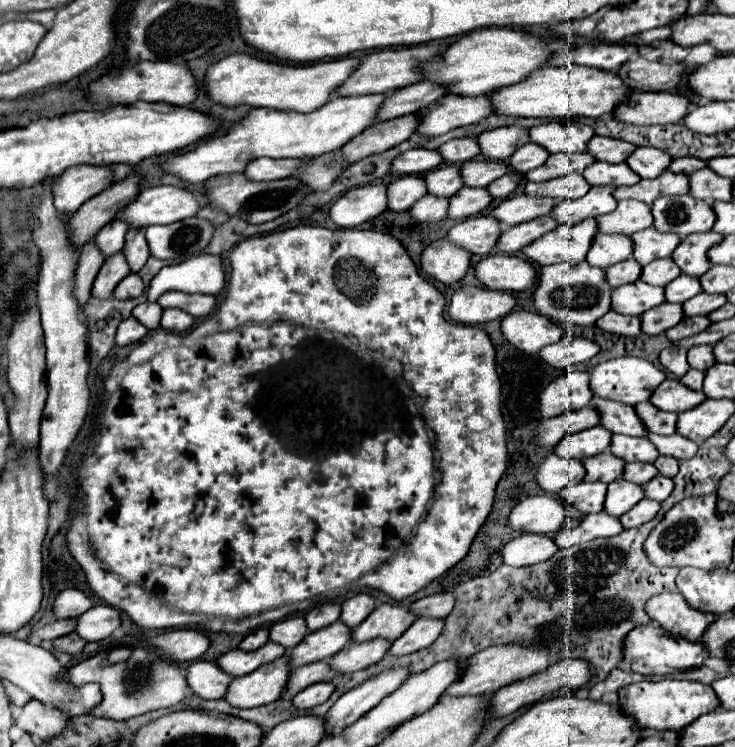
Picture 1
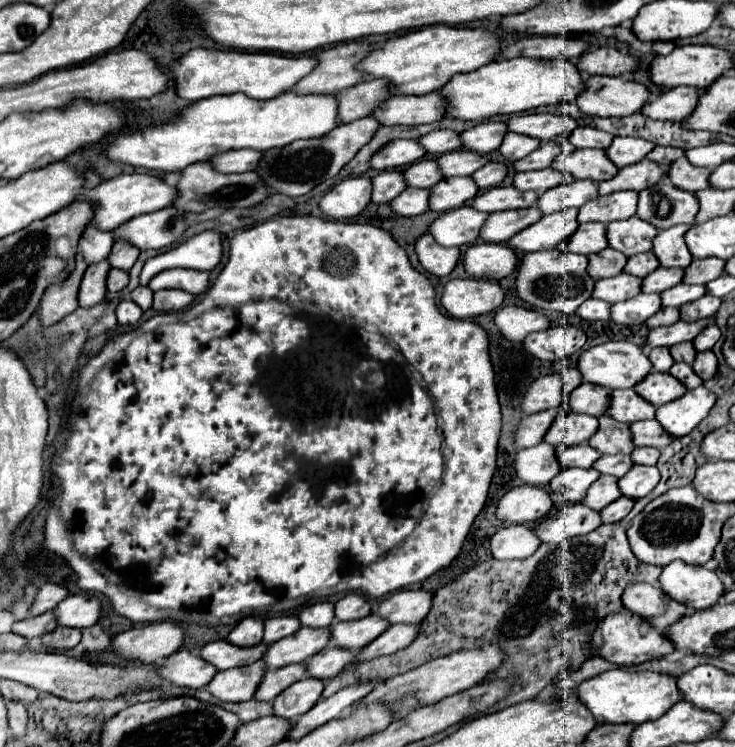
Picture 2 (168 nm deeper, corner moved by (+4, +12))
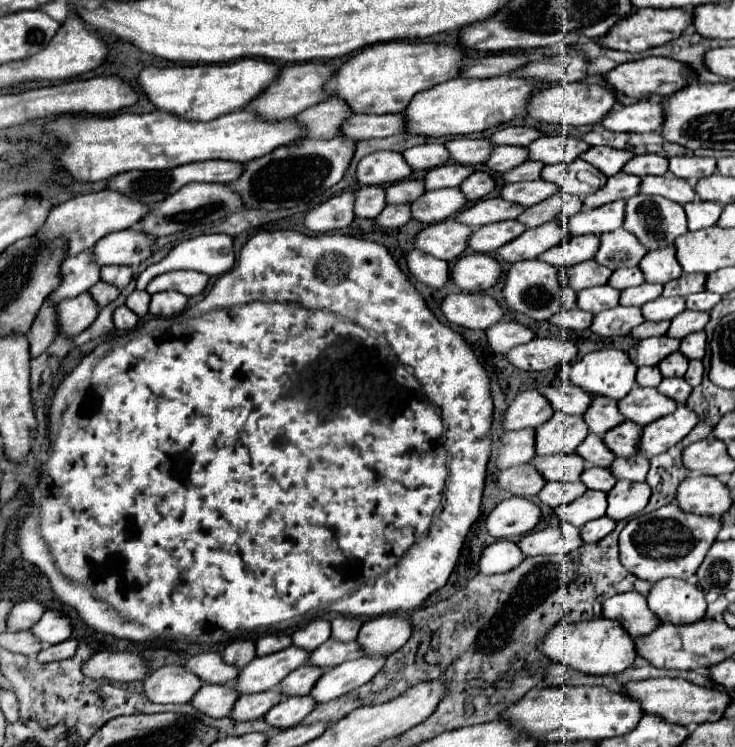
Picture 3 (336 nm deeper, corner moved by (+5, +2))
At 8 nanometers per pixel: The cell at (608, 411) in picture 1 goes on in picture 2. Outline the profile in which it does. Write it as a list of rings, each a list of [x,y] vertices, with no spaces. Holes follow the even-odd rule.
[[[582,382],[566,396],[566,406],[574,412],[584,412],[590,416],[602,416],[608,406],[608,390],[598,388],[598,384]]]

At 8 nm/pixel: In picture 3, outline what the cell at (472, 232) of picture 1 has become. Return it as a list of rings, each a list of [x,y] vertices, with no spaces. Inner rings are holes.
[[[449,218],[421,230],[415,238],[415,248],[441,260],[453,260],[465,252],[471,234],[473,228]]]

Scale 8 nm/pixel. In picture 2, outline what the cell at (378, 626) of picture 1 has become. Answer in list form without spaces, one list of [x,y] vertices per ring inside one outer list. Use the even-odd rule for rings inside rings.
[[[376,614],[366,616],[364,620],[352,622],[334,622],[330,626],[330,646],[346,648],[346,650],[360,650],[378,638],[388,628],[388,622],[378,618]]]

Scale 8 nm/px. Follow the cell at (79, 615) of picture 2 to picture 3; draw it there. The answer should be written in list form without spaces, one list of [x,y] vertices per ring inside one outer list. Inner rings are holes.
[[[45,610],[43,618],[31,628],[31,632],[47,644],[59,644],[71,638],[73,632],[73,624],[71,618],[63,612],[57,610]]]

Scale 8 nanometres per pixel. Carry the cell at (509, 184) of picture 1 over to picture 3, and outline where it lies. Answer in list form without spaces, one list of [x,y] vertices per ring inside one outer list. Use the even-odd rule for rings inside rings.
[[[473,172],[459,188],[465,192],[467,200],[477,202],[495,190],[495,180],[487,172]]]

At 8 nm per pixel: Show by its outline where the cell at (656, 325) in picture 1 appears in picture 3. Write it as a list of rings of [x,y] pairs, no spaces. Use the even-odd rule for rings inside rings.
[[[615,306],[613,310],[605,310],[595,316],[591,330],[599,336],[627,336],[631,330],[639,324],[643,324],[645,318],[641,314],[641,308],[635,306]]]

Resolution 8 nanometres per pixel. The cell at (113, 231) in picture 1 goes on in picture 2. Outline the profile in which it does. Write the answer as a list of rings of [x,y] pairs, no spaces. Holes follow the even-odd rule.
[[[88,226],[82,232],[82,240],[78,242],[78,254],[84,258],[86,264],[96,264],[108,258],[112,244],[114,244],[114,238],[110,232],[102,232],[94,226]]]

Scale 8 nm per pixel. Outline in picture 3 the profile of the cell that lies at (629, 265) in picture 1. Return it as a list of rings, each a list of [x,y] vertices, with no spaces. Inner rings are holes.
[[[589,260],[589,262],[581,262],[573,268],[569,268],[567,272],[567,282],[569,286],[579,292],[583,288],[591,288],[591,286],[603,286],[609,282],[613,270],[607,268],[607,266],[601,266],[597,264],[595,260]]]

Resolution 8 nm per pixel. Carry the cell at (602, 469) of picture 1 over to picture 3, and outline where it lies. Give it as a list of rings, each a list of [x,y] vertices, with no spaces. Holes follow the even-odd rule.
[[[555,454],[555,456],[535,456],[533,466],[541,470],[541,474],[551,480],[561,482],[577,482],[581,472],[585,470],[585,460],[579,454]]]

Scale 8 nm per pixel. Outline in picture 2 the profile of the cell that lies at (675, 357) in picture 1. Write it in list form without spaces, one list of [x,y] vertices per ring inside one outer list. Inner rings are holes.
[[[652,348],[652,350],[648,352],[648,360],[652,362],[652,368],[654,368],[656,372],[668,372],[670,366],[674,364],[674,360],[670,358],[668,348]]]

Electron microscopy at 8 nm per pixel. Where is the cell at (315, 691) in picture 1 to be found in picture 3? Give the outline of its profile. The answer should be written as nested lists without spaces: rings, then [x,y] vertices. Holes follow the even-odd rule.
[[[289,696],[285,702],[279,702],[265,714],[265,720],[275,728],[293,728],[295,724],[301,724],[301,720],[315,708],[315,700],[311,696]]]

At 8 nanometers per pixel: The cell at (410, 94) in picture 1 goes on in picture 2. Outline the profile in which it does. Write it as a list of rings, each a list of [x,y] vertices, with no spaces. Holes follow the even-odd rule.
[[[370,78],[370,80],[362,80],[358,84],[354,84],[354,88],[346,88],[342,92],[336,94],[338,98],[338,124],[348,124],[352,120],[370,116],[370,112],[388,98],[388,84],[386,80],[378,80],[378,78]]]

